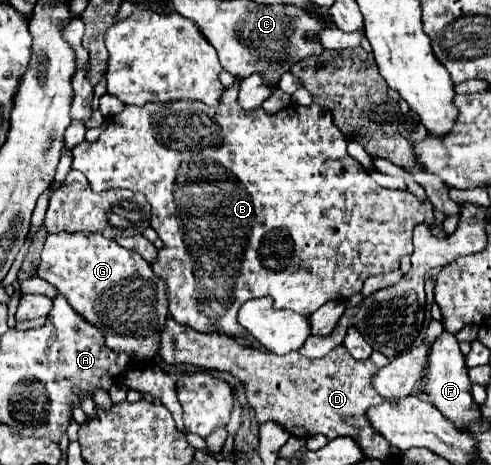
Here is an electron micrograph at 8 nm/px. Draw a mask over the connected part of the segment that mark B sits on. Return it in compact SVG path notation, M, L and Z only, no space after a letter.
M235 82L235 86L231 88L225 88L223 102L217 108L205 106L203 102L195 102L195 100L165 102L165 104L149 102L145 106L125 106L121 114L111 116L107 120L107 128L97 142L83 142L73 148L73 168L87 176L89 186L95 192L103 192L109 188L129 188L135 192L143 192L147 196L151 204L151 228L159 234L159 238L165 244L159 250L157 262L153 264L153 272L167 284L169 312L177 322L187 324L199 332L221 332L227 336L245 336L253 340L237 322L237 312L243 302L251 298L271 296L277 308L289 308L293 312L307 316L329 300L347 300L361 292L361 286L367 276L397 270L401 256L413 252L413 244L411 244L413 226L429 220L433 222L435 218L433 218L431 204L419 202L407 190L371 188L369 172L365 172L365 168L347 154L347 140L333 124L329 110L317 104L307 107L290 104L277 114L267 114L263 108L241 110L237 106L237 92L239 92L237 88L239 88L239 82Z

